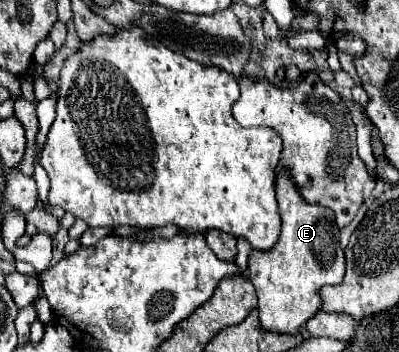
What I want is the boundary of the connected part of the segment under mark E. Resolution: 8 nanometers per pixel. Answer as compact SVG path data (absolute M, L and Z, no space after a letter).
M277 165L275 179L277 201L283 219L281 235L275 247L269 251L251 251L247 277L255 285L259 297L257 309L261 325L277 333L297 333L301 327L305 327L307 319L311 319L321 309L317 291L323 285L337 285L343 279L345 259L339 245L339 227L335 223L333 211L323 205L307 203L301 197L297 185L293 185L285 165Z

